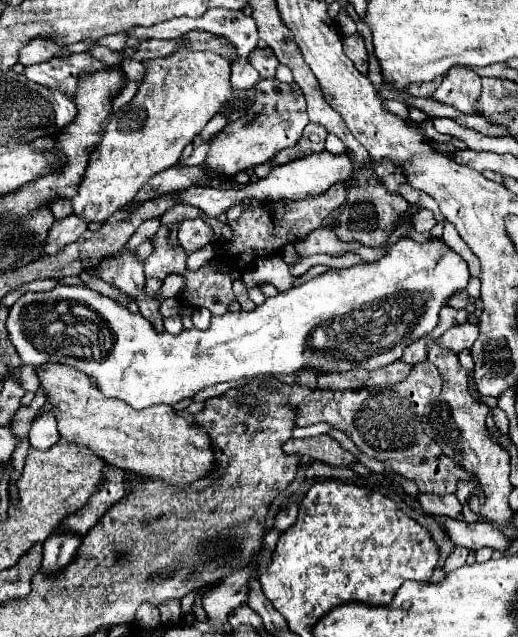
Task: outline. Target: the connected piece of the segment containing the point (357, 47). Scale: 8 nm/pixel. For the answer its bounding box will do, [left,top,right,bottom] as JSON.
[343,32,367,74]

